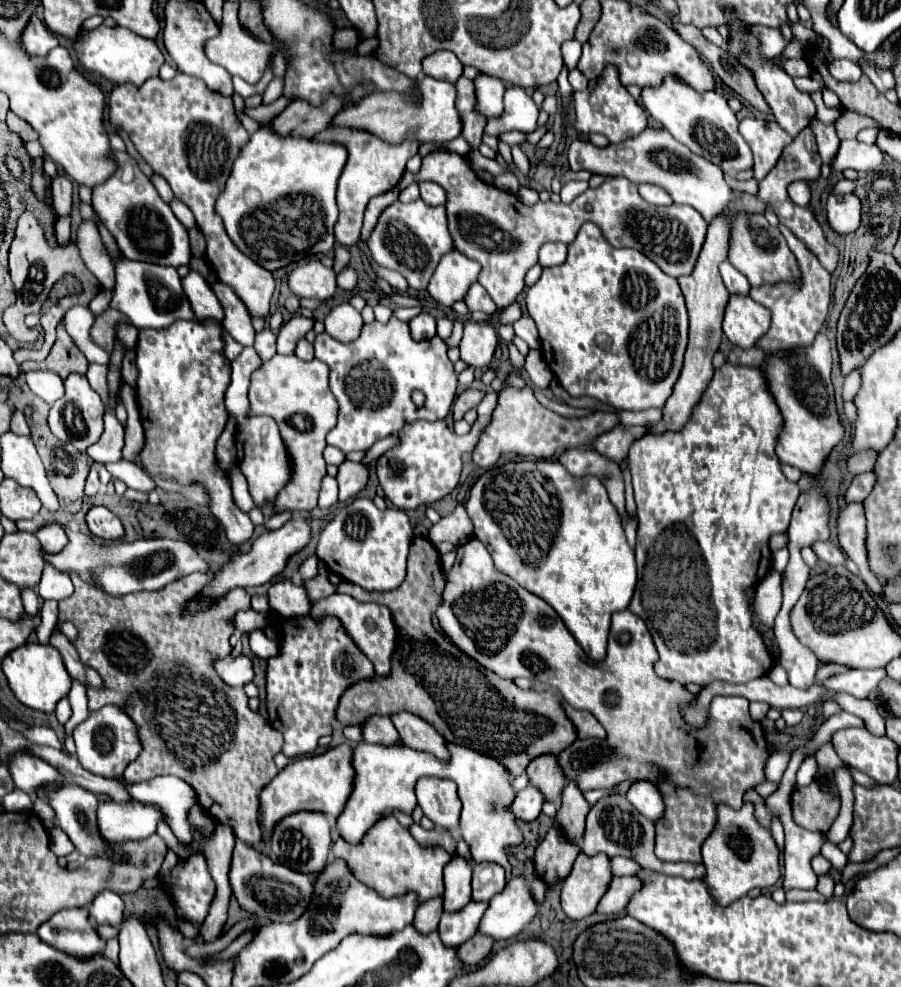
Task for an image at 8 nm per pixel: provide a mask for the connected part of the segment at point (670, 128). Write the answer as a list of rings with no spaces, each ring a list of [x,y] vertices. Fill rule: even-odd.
[[[663,78],[659,86],[643,86],[641,100],[653,120],[667,128],[667,132],[671,132],[675,140],[683,142],[691,152],[715,162],[725,172],[739,172],[753,166],[751,148],[739,134],[739,120],[729,108],[727,98],[723,94],[715,90],[697,94],[695,90],[691,90],[691,86],[685,86],[681,78]]]

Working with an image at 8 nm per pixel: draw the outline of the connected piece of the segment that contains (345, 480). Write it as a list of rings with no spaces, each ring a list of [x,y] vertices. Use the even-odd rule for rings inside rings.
[[[345,460],[339,466],[339,474],[337,474],[339,502],[347,502],[359,490],[363,490],[363,486],[367,484],[367,478],[369,478],[369,470],[361,462],[349,462],[349,460]]]

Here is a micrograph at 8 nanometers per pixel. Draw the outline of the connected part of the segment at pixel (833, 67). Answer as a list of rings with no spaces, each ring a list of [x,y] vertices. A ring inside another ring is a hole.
[[[835,60],[829,64],[829,72],[843,82],[857,82],[861,78],[861,68],[853,60]]]

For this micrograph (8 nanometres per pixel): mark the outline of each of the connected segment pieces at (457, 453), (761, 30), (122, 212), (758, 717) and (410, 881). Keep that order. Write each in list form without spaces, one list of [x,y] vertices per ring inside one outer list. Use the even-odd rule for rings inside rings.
[[[487,391],[483,400],[477,406],[477,420],[471,426],[471,432],[465,436],[457,436],[445,420],[439,422],[427,422],[419,420],[411,426],[403,428],[399,438],[399,444],[389,448],[379,460],[377,460],[377,478],[385,493],[385,496],[393,502],[393,506],[401,510],[413,510],[417,506],[429,506],[443,496],[447,496],[457,484],[461,474],[461,456],[463,450],[473,450],[475,440],[479,440],[479,432],[485,430],[487,422],[491,420],[491,414],[497,404],[497,394]],[[427,434],[427,442],[425,442]]]
[[[755,26],[753,32],[757,34],[757,38],[759,38],[761,44],[763,44],[763,54],[769,56],[769,58],[779,56],[779,54],[785,50],[785,46],[789,44],[789,42],[783,38],[781,30],[771,30],[769,26]]]
[[[115,152],[115,160],[119,170],[93,190],[93,210],[117,240],[123,256],[159,266],[189,266],[191,246],[187,228],[175,218],[169,204],[159,198],[151,180],[139,170],[131,154]]]
[[[750,702],[749,712],[752,719],[758,723],[761,723],[766,717],[770,706],[764,702]]]
[[[387,816],[375,822],[375,826],[367,830],[367,834],[363,836],[363,842],[359,844],[349,844],[341,836],[337,836],[333,844],[333,856],[347,860],[353,874],[363,884],[375,888],[383,898],[417,892],[419,902],[425,902],[443,894],[443,868],[451,860],[451,856],[441,846],[431,846],[431,848],[421,846],[409,834],[409,830],[395,820],[395,816]]]

